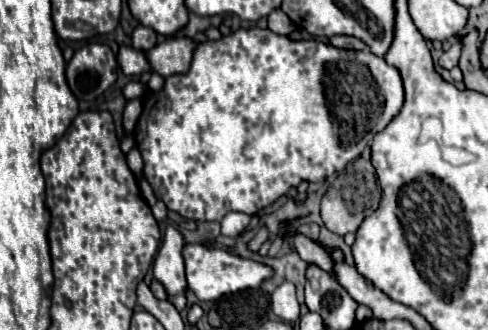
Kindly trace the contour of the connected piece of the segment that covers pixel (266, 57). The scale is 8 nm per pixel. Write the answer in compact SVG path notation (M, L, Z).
M258 26L238 28L236 32L222 36L220 40L200 42L194 48L188 72L168 76L162 90L152 94L152 90L146 88L142 96L142 114L134 130L134 140L144 160L144 176L152 186L156 198L162 200L170 210L178 212L188 220L214 222L214 220L222 220L228 212L244 212L252 216L258 210L274 204L280 196L284 196L292 186L298 186L302 180L320 182L336 172L342 172L354 158L362 154L362 150L372 140L372 136L386 128L386 124L402 108L402 102L404 102L404 90L402 90L402 80L398 70L386 64L384 58L378 58L368 50L342 50L320 40L290 40L288 36L280 36L268 28L258 28Z

